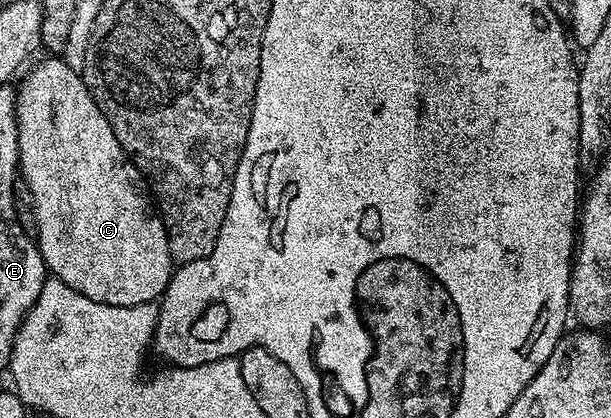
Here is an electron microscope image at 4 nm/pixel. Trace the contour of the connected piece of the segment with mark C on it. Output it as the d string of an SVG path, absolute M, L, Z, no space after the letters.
M46 57L43 63L38 63L26 76L21 76L22 84L17 84L18 100L16 101L16 121L18 122L18 170L21 182L28 185L32 193L34 202L34 222L36 224L36 242L38 252L42 254L43 261L46 262L47 272L53 278L64 281L76 293L84 293L97 303L104 305L116 305L117 307L131 307L132 305L144 305L161 300L162 294L166 291L166 286L170 276L176 266L170 258L170 246L166 236L166 226L162 224L162 217L158 214L152 196L147 188L146 180L138 172L138 167L124 153L120 141L112 133L112 125L108 125L108 117L100 113L100 105L92 97L92 93L87 89L86 83L82 80L81 74L74 71L62 60L62 57Z

